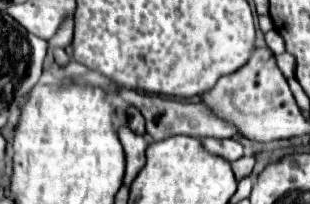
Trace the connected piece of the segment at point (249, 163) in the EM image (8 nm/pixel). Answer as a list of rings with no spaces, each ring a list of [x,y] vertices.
[[[242,156],[240,160],[236,160],[236,162],[232,164],[232,170],[234,170],[236,178],[240,180],[240,178],[248,176],[248,174],[252,172],[252,168],[254,168],[254,162],[256,162],[256,156]]]

